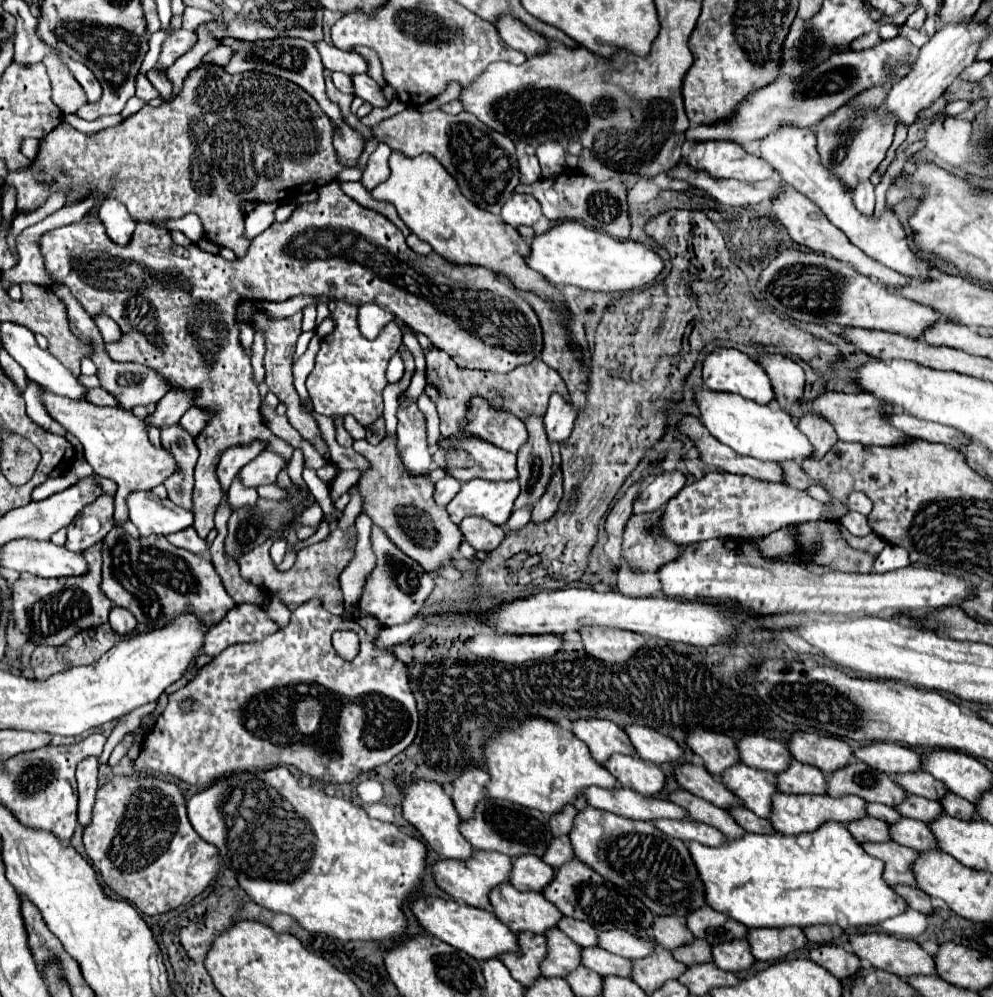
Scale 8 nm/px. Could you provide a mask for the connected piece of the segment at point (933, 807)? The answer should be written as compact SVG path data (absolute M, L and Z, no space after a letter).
M908 794L902 804L894 806L894 810L896 810L900 816L914 818L914 820L920 820L920 822L930 822L930 820L934 820L936 816L942 814L940 802L936 802L936 800L926 800L926 798L922 798L922 796L914 796L914 794Z

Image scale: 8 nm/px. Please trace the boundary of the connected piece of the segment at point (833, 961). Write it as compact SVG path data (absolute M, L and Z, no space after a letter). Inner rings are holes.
M822 944L814 950L810 950L808 956L816 964L820 964L822 968L830 970L830 974L836 976L838 980L854 976L860 968L860 960L854 954L846 952L842 946L836 946L836 944Z

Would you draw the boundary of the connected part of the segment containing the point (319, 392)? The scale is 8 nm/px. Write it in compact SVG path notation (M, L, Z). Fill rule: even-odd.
M342 300L336 302L336 310L332 316L336 328L332 334L322 338L322 348L316 356L316 366L306 380L306 388L318 414L350 414L360 426L366 428L382 414L386 366L402 342L402 332L396 322L390 322L374 340L368 340L358 328L358 308Z

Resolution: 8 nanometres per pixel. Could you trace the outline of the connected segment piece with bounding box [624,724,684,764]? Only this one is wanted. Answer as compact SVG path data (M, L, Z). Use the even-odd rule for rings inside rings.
M628 724L624 728L630 742L634 744L636 754L642 760L662 764L662 762L678 762L682 758L682 748L668 736L654 732L652 728L642 728L638 724Z

